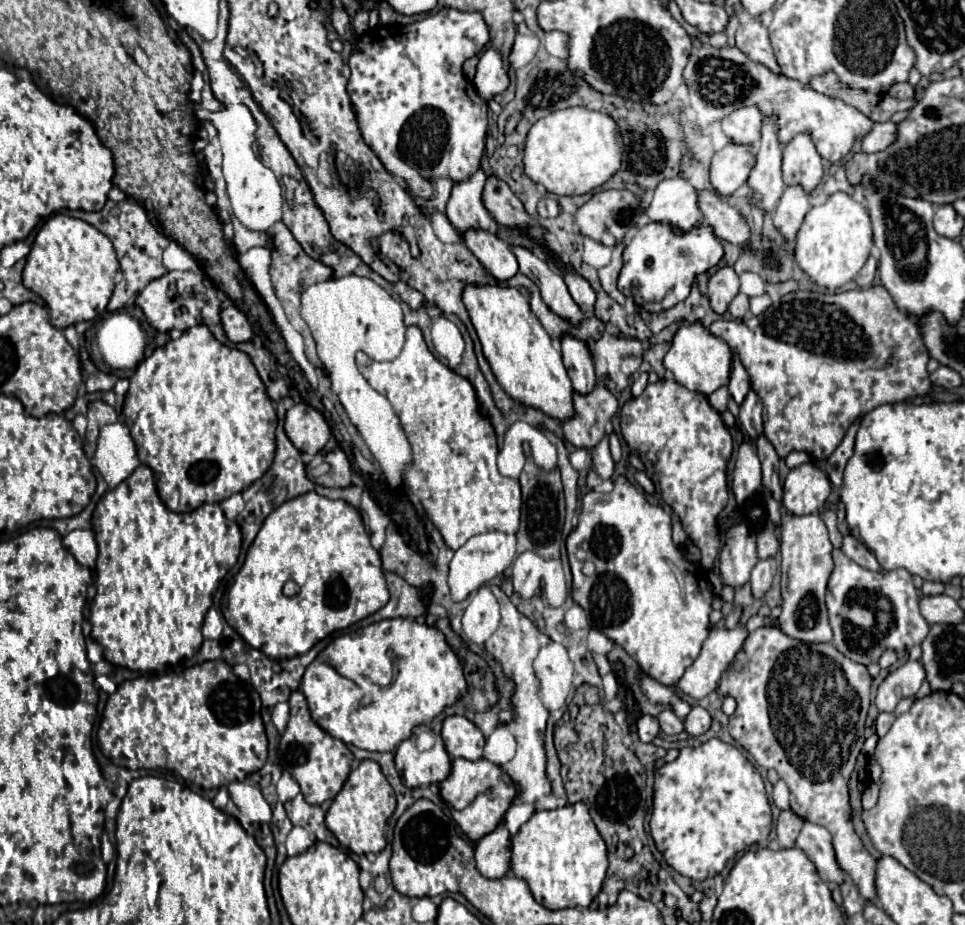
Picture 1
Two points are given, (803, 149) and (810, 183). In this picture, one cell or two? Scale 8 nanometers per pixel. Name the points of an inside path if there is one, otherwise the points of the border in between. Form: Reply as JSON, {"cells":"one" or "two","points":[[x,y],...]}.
{"cells":"one","points":[[813,159]]}

